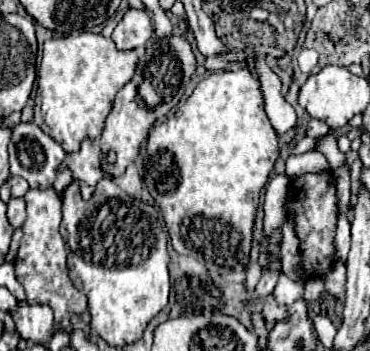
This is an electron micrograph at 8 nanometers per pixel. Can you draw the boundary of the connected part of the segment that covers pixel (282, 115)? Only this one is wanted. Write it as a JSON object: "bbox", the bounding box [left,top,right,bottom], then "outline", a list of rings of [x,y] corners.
{"bbox":[252,57,296,135],"outline":[[[254,57],[252,61],[256,63],[258,81],[262,83],[262,93],[264,93],[264,101],[266,101],[266,115],[268,115],[272,127],[276,129],[276,133],[282,135],[296,125],[296,113],[294,113],[292,105],[286,103],[286,99],[284,99],[284,93],[280,89],[282,83],[280,83],[278,75],[262,59]]]}

